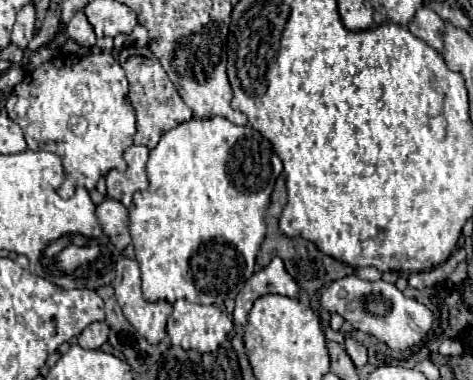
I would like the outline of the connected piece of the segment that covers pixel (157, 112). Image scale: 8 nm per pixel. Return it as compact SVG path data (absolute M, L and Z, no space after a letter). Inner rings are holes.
M127 46L119 54L119 62L123 70L127 72L129 80L129 100L135 108L137 114L137 134L135 134L135 144L143 144L147 148L155 148L159 138L175 128L177 124L191 120L193 112L183 104L181 96L177 94L173 82L167 78L165 70L161 68L159 60L149 52L149 48L139 48L139 46Z

